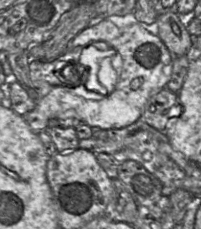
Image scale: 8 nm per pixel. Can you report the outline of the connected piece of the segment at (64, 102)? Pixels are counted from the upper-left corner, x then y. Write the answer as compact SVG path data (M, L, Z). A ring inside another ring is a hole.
M108 18L89 25L70 41L67 48L86 46L94 42L103 42L122 56L122 69L119 80L113 90L103 94L88 90L83 83L76 88L53 86L42 96L36 106L22 117L35 133L45 131L51 119L78 118L92 129L119 129L131 125L141 116L149 98L165 89L170 80L173 55L164 42L151 34L139 23L118 27Z

